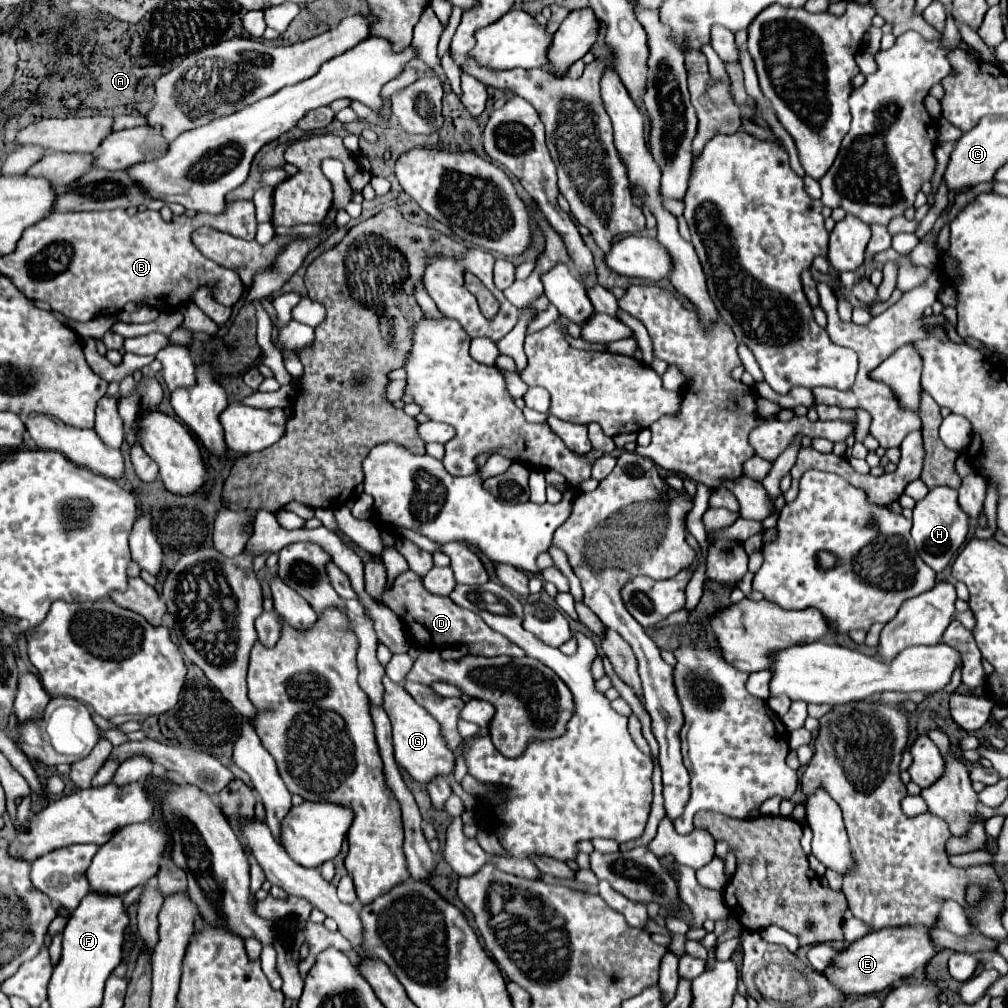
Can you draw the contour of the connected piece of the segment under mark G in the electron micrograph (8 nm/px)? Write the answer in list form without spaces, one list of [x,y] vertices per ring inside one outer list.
[[[383,678],[383,688],[385,688],[383,708],[389,714],[389,720],[393,724],[395,762],[401,768],[405,768],[411,774],[411,778],[415,778],[417,782],[429,782],[437,774],[449,776],[449,772],[453,772],[455,768],[455,754],[445,746],[437,720],[429,716],[425,708],[417,706],[417,702],[409,698],[407,690],[403,690],[401,684],[395,684],[389,678]]]

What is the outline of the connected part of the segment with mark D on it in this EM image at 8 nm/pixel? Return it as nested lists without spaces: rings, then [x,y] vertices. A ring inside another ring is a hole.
[[[411,570],[397,576],[391,590],[385,590],[383,602],[403,620],[405,632],[415,638],[419,644],[423,642],[425,648],[441,648],[441,646],[455,646],[455,644],[469,644],[473,654],[485,654],[485,656],[501,656],[507,654],[511,657],[523,657],[525,652],[517,644],[509,642],[503,634],[497,634],[477,614],[471,610],[465,610],[451,602],[451,598],[435,596],[423,588],[423,582],[417,574]],[[413,624],[413,626],[411,626]]]

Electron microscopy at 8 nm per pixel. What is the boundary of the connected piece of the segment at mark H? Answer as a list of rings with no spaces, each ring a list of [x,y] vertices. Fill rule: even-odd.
[[[937,486],[937,488],[929,490],[929,494],[923,500],[919,500],[913,508],[911,536],[915,540],[919,556],[935,572],[941,572],[949,564],[951,556],[965,542],[967,532],[969,532],[969,516],[961,510],[961,506],[957,502],[957,490],[953,490],[949,486]]]

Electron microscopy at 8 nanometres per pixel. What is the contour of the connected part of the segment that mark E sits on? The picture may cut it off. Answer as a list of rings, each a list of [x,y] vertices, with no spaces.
[[[887,926],[887,928],[881,928],[881,930],[875,930],[875,932],[869,932],[867,936],[863,936],[861,940],[849,944],[847,950],[843,950],[837,960],[833,962],[831,968],[825,970],[827,978],[839,986],[847,996],[867,996],[867,994],[875,994],[875,992],[881,992],[885,988],[889,988],[893,982],[901,980],[901,978],[909,978],[913,976],[915,972],[923,970],[931,958],[937,954],[937,948],[933,944],[933,938],[931,938],[931,930],[933,928],[917,928],[917,926]]]

